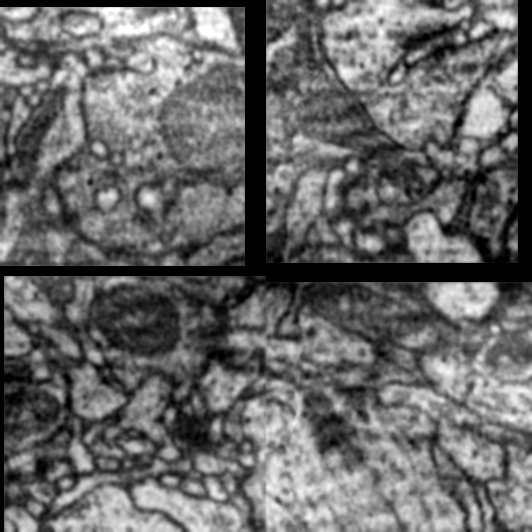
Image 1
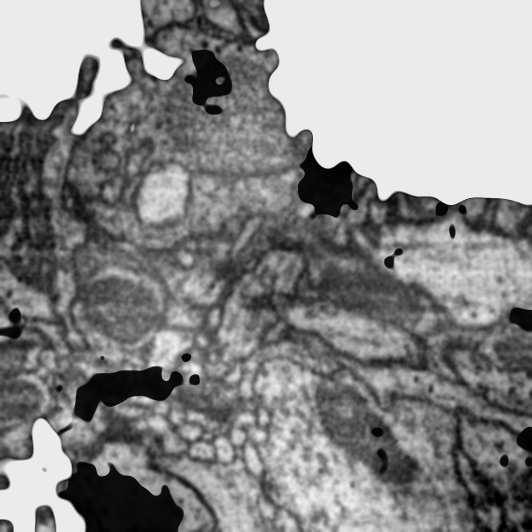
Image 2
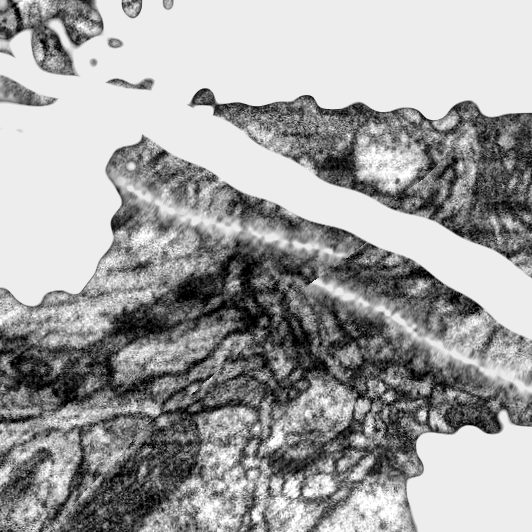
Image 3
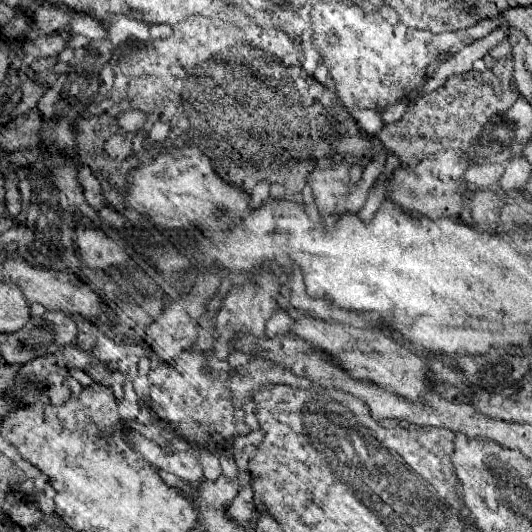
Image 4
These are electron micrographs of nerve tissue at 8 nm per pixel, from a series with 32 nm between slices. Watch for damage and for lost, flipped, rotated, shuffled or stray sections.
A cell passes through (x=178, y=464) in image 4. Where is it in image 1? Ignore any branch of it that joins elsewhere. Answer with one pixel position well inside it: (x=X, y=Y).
(x=194, y=488)

